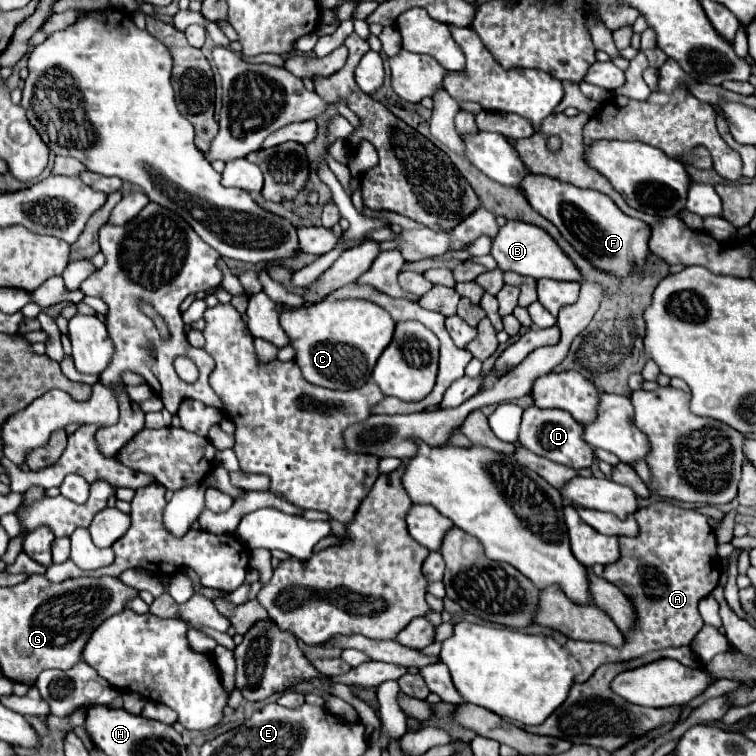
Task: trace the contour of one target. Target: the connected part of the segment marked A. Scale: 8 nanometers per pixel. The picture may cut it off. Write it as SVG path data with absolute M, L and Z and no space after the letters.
M658 500L640 508L634 516L640 524L640 534L636 538L620 538L620 558L604 568L604 578L632 598L638 612L638 624L624 634L624 648L568 640L564 644L566 652L570 652L582 666L582 672L574 678L576 682L586 682L602 664L634 660L648 652L690 644L704 626L698 612L698 600L706 598L716 588L722 574L716 552L716 534L708 524L708 518L668 500Z

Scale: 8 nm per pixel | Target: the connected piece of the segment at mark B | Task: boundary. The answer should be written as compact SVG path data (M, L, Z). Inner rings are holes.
M508 220L498 230L498 236L494 236L490 256L496 260L496 264L502 272L516 272L522 276L530 276L534 280L554 278L554 280L576 280L576 282L580 282L578 268L560 250L560 246L542 228L526 224L526 222Z

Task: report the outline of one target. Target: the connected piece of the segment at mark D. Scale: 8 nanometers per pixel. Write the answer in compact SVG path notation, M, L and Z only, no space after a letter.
M528 406L522 414L518 442L530 452L578 472L582 468L592 466L594 462L594 450L590 444L586 444L586 440L582 440L582 432L584 428L564 410L542 410L542 408L538 410L536 406Z

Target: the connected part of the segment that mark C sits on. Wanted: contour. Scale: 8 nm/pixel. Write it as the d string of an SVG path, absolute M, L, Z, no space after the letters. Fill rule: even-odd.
M326 298L316 304L288 308L280 316L280 324L290 336L290 346L296 350L294 360L308 382L332 390L350 390L370 380L378 356L392 340L396 322L374 302Z

